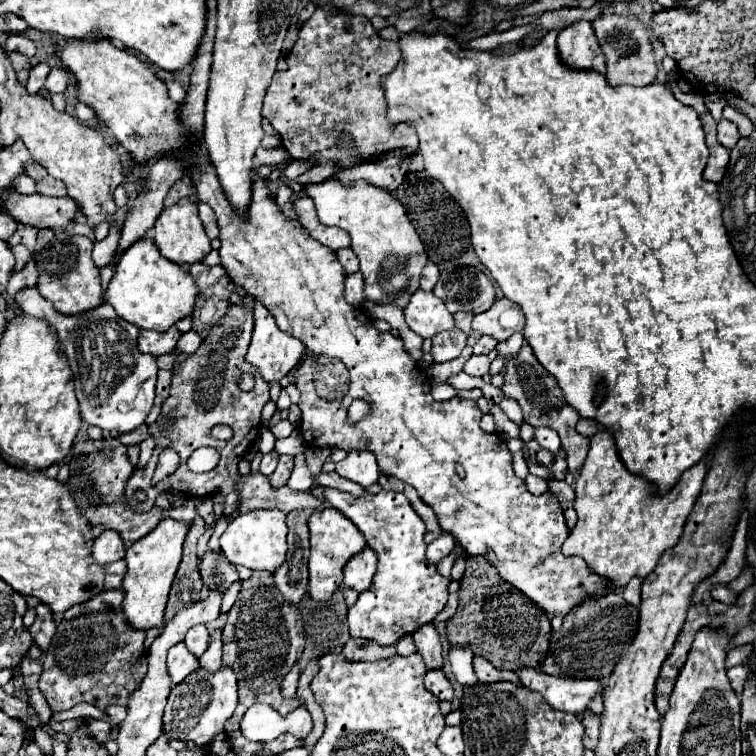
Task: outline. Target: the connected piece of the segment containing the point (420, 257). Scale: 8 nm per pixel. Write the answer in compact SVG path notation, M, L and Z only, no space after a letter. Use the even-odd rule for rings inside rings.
M328 178L322 184L306 184L304 190L316 202L322 224L342 228L352 236L352 250L364 274L366 298L404 308L420 288L420 272L428 262L428 254L396 194L364 180L342 184L336 178Z

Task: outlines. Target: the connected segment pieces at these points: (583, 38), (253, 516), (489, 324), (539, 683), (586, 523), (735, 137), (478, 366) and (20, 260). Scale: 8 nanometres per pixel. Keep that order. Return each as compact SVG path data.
M586 20L574 22L560 32L558 54L560 60L572 70L594 70L600 74L606 72L604 54L598 46L592 24Z
M252 510L230 520L226 532L220 538L220 548L226 558L236 566L246 566L250 570L276 572L286 558L286 514L280 510Z
M500 298L488 312L474 318L472 328L492 338L510 338L514 332L524 330L524 314L518 304L510 302L508 298Z
M538 668L514 670L520 684L528 690L540 692L554 710L580 714L588 708L588 702L600 692L598 680L578 680L578 678L556 678L544 674Z
M600 430L590 438L588 456L574 486L578 522L566 538L562 554L584 558L594 574L610 582L612 590L624 588L634 576L646 578L656 568L660 556L678 544L706 476L706 460L686 470L668 494L654 496L648 482L628 472L622 464L612 432Z
M722 118L722 120L718 122L718 142L720 142L722 146L726 146L726 148L732 148L732 146L736 146L738 140L740 140L740 134L738 134L736 124Z
M470 356L470 360L464 366L464 372L470 376L480 376L486 378L490 368L490 358L488 356Z
M18 244L18 246L12 246L12 254L14 254L14 258L16 258L16 264L14 264L14 272L20 272L20 270L24 268L26 260L30 258L30 250L28 250L26 246Z

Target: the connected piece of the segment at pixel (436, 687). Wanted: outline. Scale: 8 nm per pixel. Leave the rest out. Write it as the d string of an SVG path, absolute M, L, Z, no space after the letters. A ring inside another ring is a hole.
M428 670L424 684L434 696L438 696L438 700L452 700L452 684L442 670Z

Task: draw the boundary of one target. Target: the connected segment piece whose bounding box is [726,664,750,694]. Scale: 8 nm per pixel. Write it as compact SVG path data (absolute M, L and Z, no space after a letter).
M740 664L740 666L730 668L726 674L728 674L728 680L730 680L730 684L732 684L732 690L734 690L736 694L740 694L742 688L744 688L746 678L748 678L748 674L750 674L750 670L746 670L746 666Z

